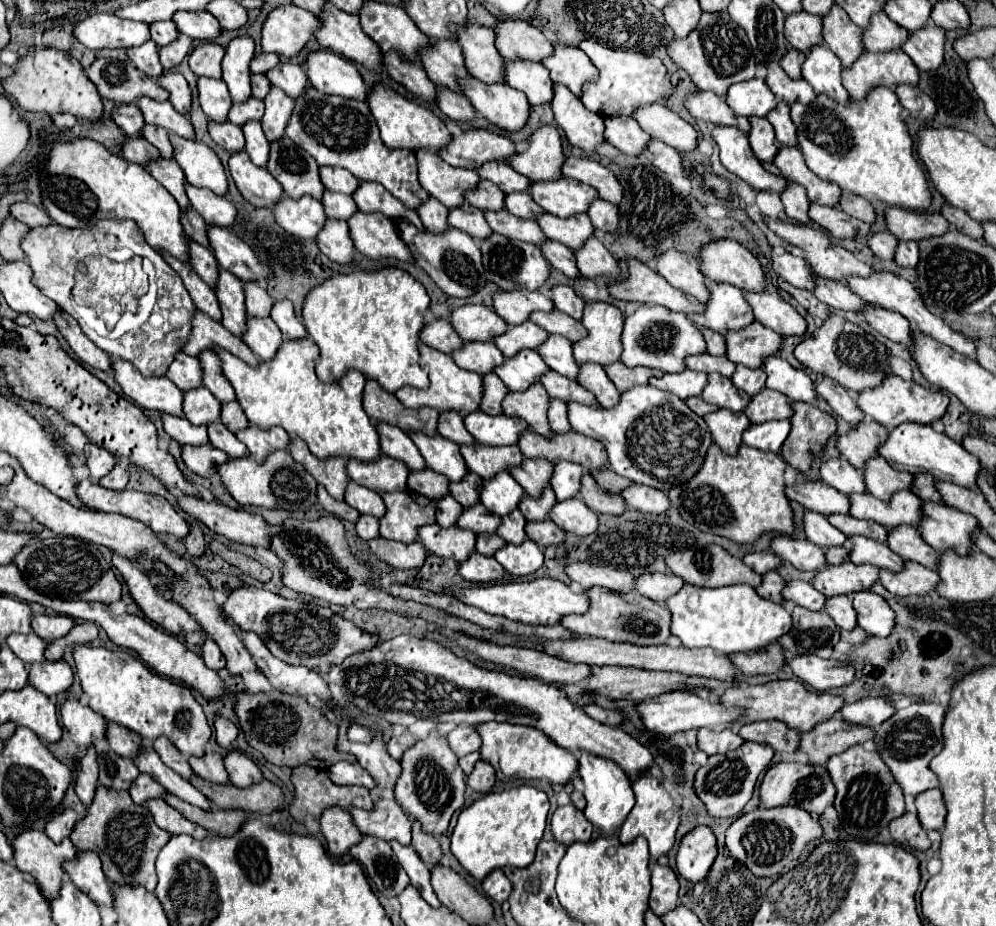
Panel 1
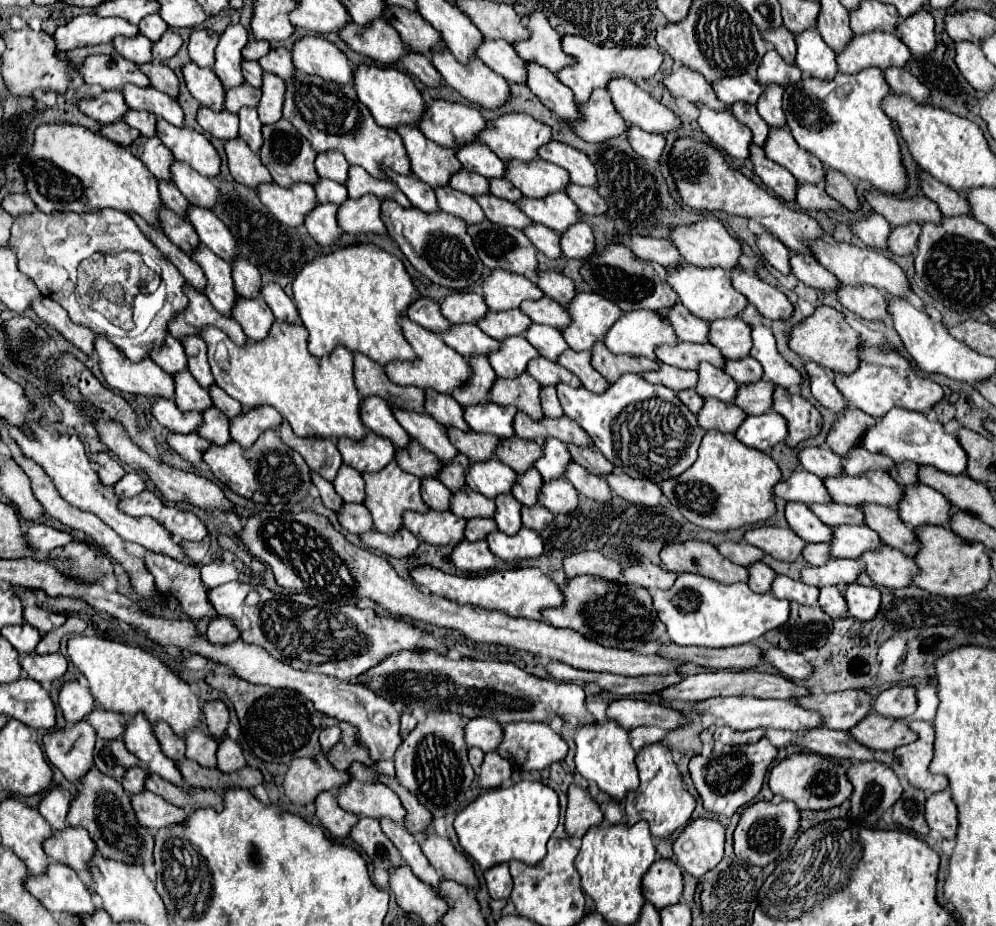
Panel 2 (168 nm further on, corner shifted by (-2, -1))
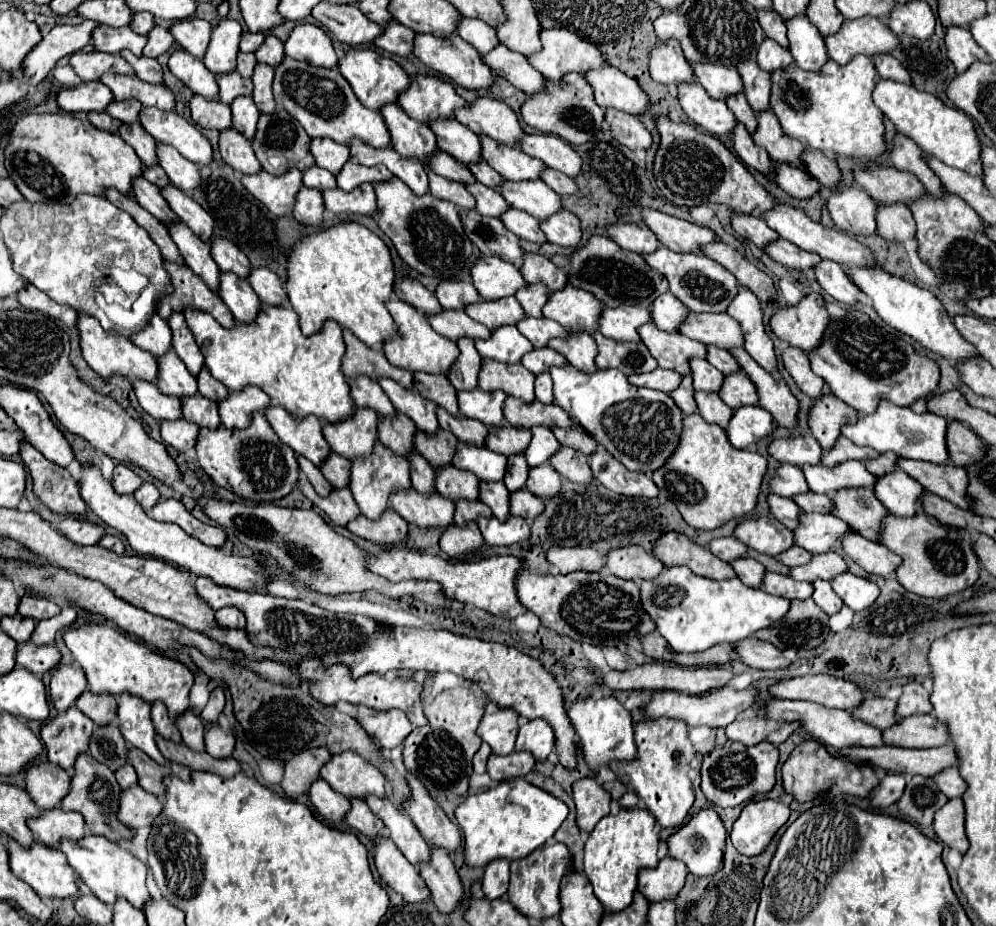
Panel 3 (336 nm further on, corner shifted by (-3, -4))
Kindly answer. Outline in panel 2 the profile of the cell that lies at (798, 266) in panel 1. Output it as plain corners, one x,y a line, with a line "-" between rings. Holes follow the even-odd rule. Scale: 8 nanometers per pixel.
763,232
757,236
757,246
761,250
761,254
765,256
765,260
775,268
779,270
781,274
789,274
791,272
791,266
789,266
789,258
791,258
791,252
785,244
781,244
775,236
771,236
769,232

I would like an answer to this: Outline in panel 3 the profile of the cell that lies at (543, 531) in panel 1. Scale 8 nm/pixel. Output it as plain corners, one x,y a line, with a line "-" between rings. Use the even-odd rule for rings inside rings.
526,487
510,493
510,513
512,515
520,515
520,517
532,521
532,519
536,519
536,515
540,515
540,509
544,509
542,499
536,497
534,493
526,491

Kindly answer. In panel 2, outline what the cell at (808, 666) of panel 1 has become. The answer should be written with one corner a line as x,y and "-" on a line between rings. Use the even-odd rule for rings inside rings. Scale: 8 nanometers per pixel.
767,648
763,652
763,656
765,656
765,660
769,660
787,678
807,680
813,674
811,664
799,652
781,650
781,648

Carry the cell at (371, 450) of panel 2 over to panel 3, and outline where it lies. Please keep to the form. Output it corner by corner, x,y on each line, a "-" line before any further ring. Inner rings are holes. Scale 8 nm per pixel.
364,407
356,409
348,419
340,423
324,423
324,439
330,449
346,459
370,455
374,441
378,439
378,413

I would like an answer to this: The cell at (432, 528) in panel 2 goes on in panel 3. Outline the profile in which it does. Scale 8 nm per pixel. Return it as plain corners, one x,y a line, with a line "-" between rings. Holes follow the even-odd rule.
404,489
390,493
390,507
398,511
408,523
418,527
448,527
452,523
454,503
448,497
442,497
438,491
418,493
416,489

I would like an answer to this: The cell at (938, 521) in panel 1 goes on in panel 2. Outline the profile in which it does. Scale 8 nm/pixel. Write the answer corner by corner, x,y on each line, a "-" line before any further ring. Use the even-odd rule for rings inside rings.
917,484
915,488
903,488
903,500
899,502
899,516
909,528
919,526
949,526
951,502
943,494
929,486

